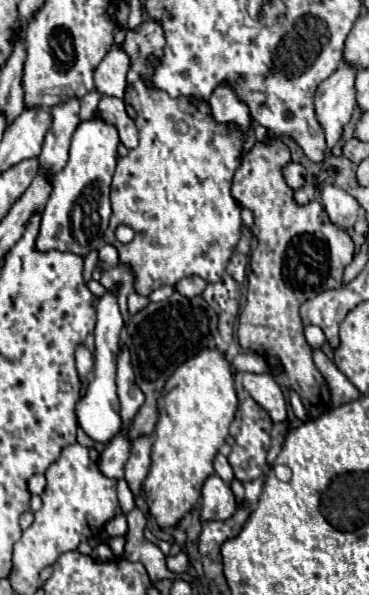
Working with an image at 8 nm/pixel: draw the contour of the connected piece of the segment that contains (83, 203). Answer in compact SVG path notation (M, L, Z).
M97 112L91 120L83 120L77 126L71 138L69 162L53 176L53 192L43 208L41 230L37 236L37 248L41 252L55 248L61 252L87 256L91 250L103 246L103 234L111 216L109 188L113 172L117 168L119 144L121 142L117 136L117 128L105 122Z

